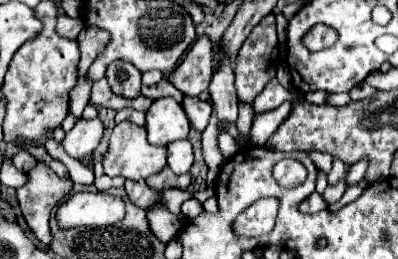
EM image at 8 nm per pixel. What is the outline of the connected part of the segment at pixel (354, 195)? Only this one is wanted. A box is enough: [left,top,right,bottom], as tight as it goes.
[328,179,368,212]

